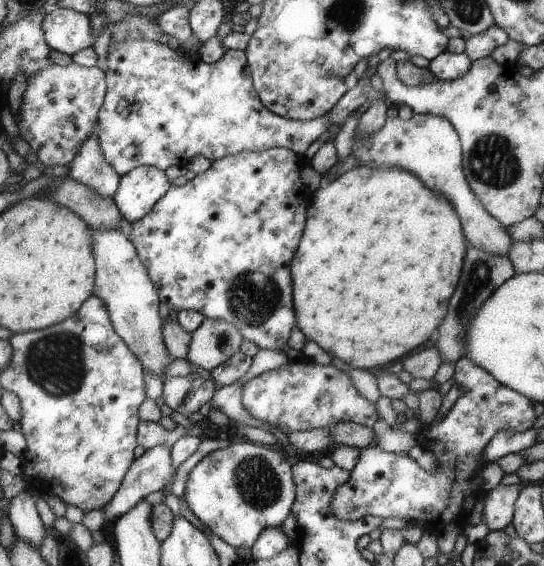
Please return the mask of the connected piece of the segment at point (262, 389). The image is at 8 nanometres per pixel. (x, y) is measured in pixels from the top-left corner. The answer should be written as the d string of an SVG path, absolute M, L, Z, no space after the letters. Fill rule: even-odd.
M303 357L300 360L289 360L285 366L260 374L243 386L243 408L256 420L274 425L286 431L308 431L316 428L328 429L335 422L351 421L355 424L373 429L378 421L378 412L374 404L366 404L366 400L358 394L354 386L350 386L348 375L334 366L322 366L313 360Z

